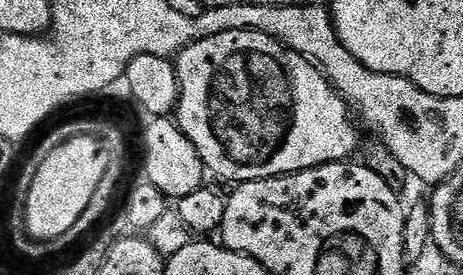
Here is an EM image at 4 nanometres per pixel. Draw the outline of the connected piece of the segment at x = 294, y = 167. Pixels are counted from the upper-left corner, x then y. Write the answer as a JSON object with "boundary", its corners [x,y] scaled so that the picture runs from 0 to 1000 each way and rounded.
{"boundary":[[[542,109],[475,116],[475,131],[449,131],[449,145],[397,175],[382,200],[380,236],[384,462],[415,524],[423,524],[423,553],[432,553],[447,622],[490,647],[497,669],[603,647],[609,633],[646,633],[650,618],[672,618],[711,589],[743,589],[762,578],[775,542],[767,433],[747,418],[747,360],[680,229],[609,167],[592,138]]]}

